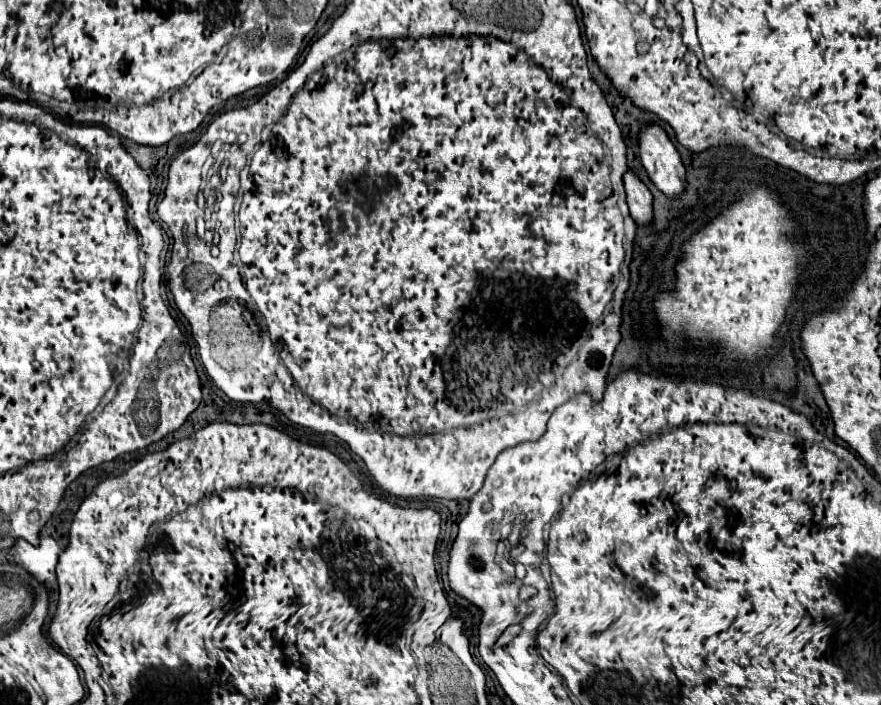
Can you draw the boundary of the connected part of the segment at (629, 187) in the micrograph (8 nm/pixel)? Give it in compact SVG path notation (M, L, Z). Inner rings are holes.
M628 171L624 175L624 185L626 185L628 207L630 207L630 215L632 215L634 223L640 225L640 227L648 227L654 219L652 193L648 191L648 187L632 171Z

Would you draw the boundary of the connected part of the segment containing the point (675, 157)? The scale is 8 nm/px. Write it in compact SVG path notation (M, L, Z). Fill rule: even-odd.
M648 125L640 133L640 159L652 183L670 199L686 189L686 169L680 153L658 125Z

